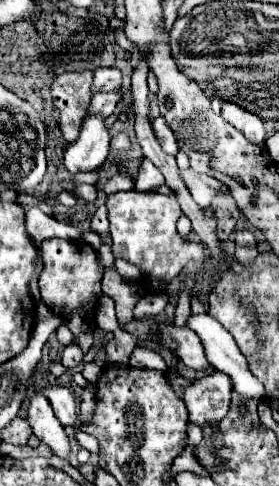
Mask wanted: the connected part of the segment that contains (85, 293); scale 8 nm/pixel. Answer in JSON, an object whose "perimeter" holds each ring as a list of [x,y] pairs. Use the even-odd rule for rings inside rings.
{"perimeter":[[[44,239],[40,243],[42,263],[44,269],[40,273],[40,295],[42,301],[50,307],[52,313],[56,313],[60,319],[70,317],[70,313],[82,305],[88,305],[92,297],[98,297],[102,293],[100,281],[102,281],[102,267],[96,261],[96,251],[88,247],[82,241],[70,243],[64,239]]]}

